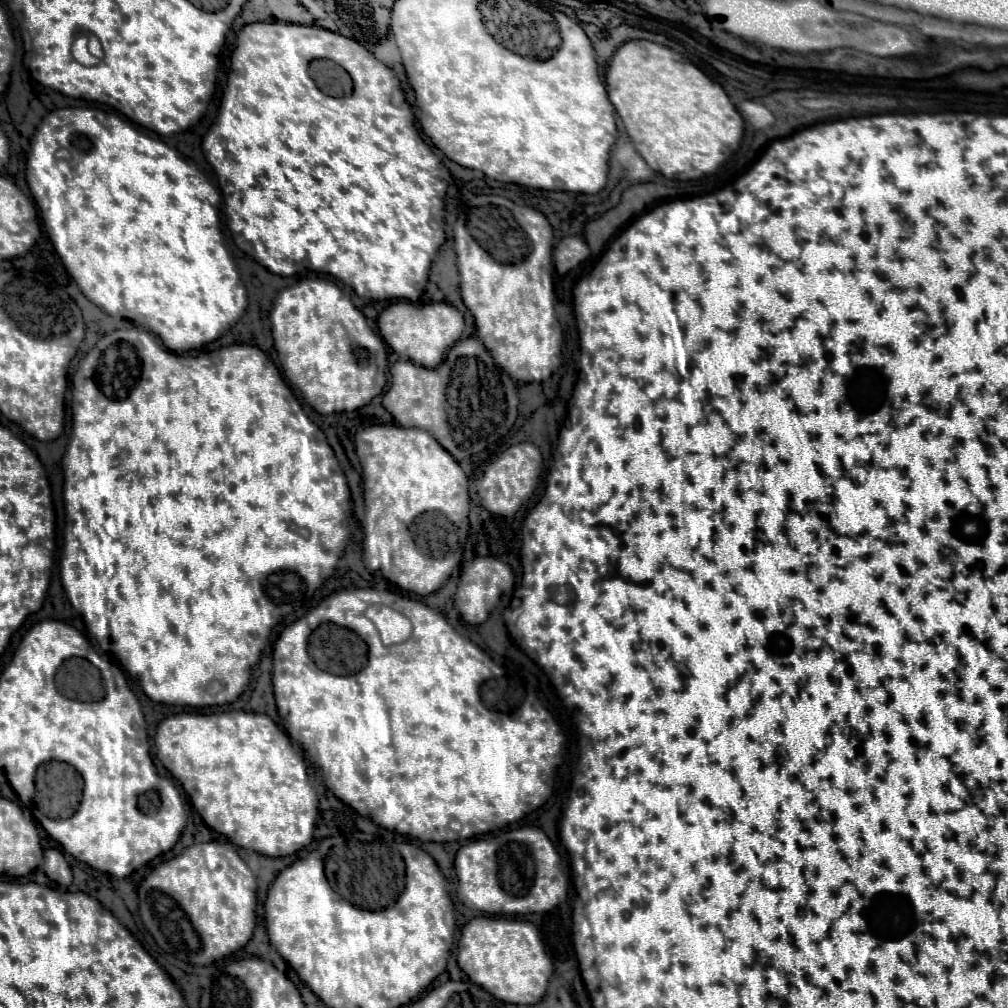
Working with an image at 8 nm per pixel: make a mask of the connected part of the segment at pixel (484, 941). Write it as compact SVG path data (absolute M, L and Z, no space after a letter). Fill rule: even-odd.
M501 917L471 919L461 931L457 961L473 983L493 993L493 997L517 1005L537 1003L545 995L549 977L553 973L553 963L545 953L539 929L531 921L517 919L501 919Z

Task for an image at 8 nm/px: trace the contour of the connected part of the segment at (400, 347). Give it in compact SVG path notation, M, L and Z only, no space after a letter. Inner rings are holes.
M409 301L393 303L379 315L377 325L383 339L389 343L389 347L395 353L423 367L437 367L443 361L445 351L457 343L465 327L463 313L445 301L427 303L427 305L415 305Z

